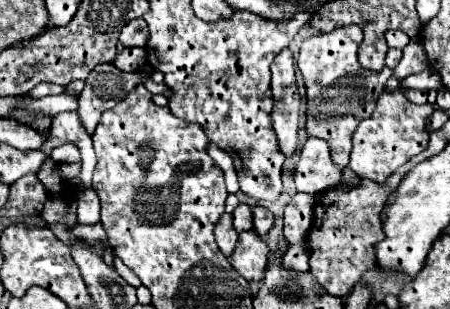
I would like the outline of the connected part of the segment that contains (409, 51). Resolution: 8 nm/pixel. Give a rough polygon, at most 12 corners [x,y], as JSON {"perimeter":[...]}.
{"perimeter":[[361,27],[309,37],[307,131],[347,167],[351,135],[385,83],[427,67],[411,39],[395,69],[363,69]]}

